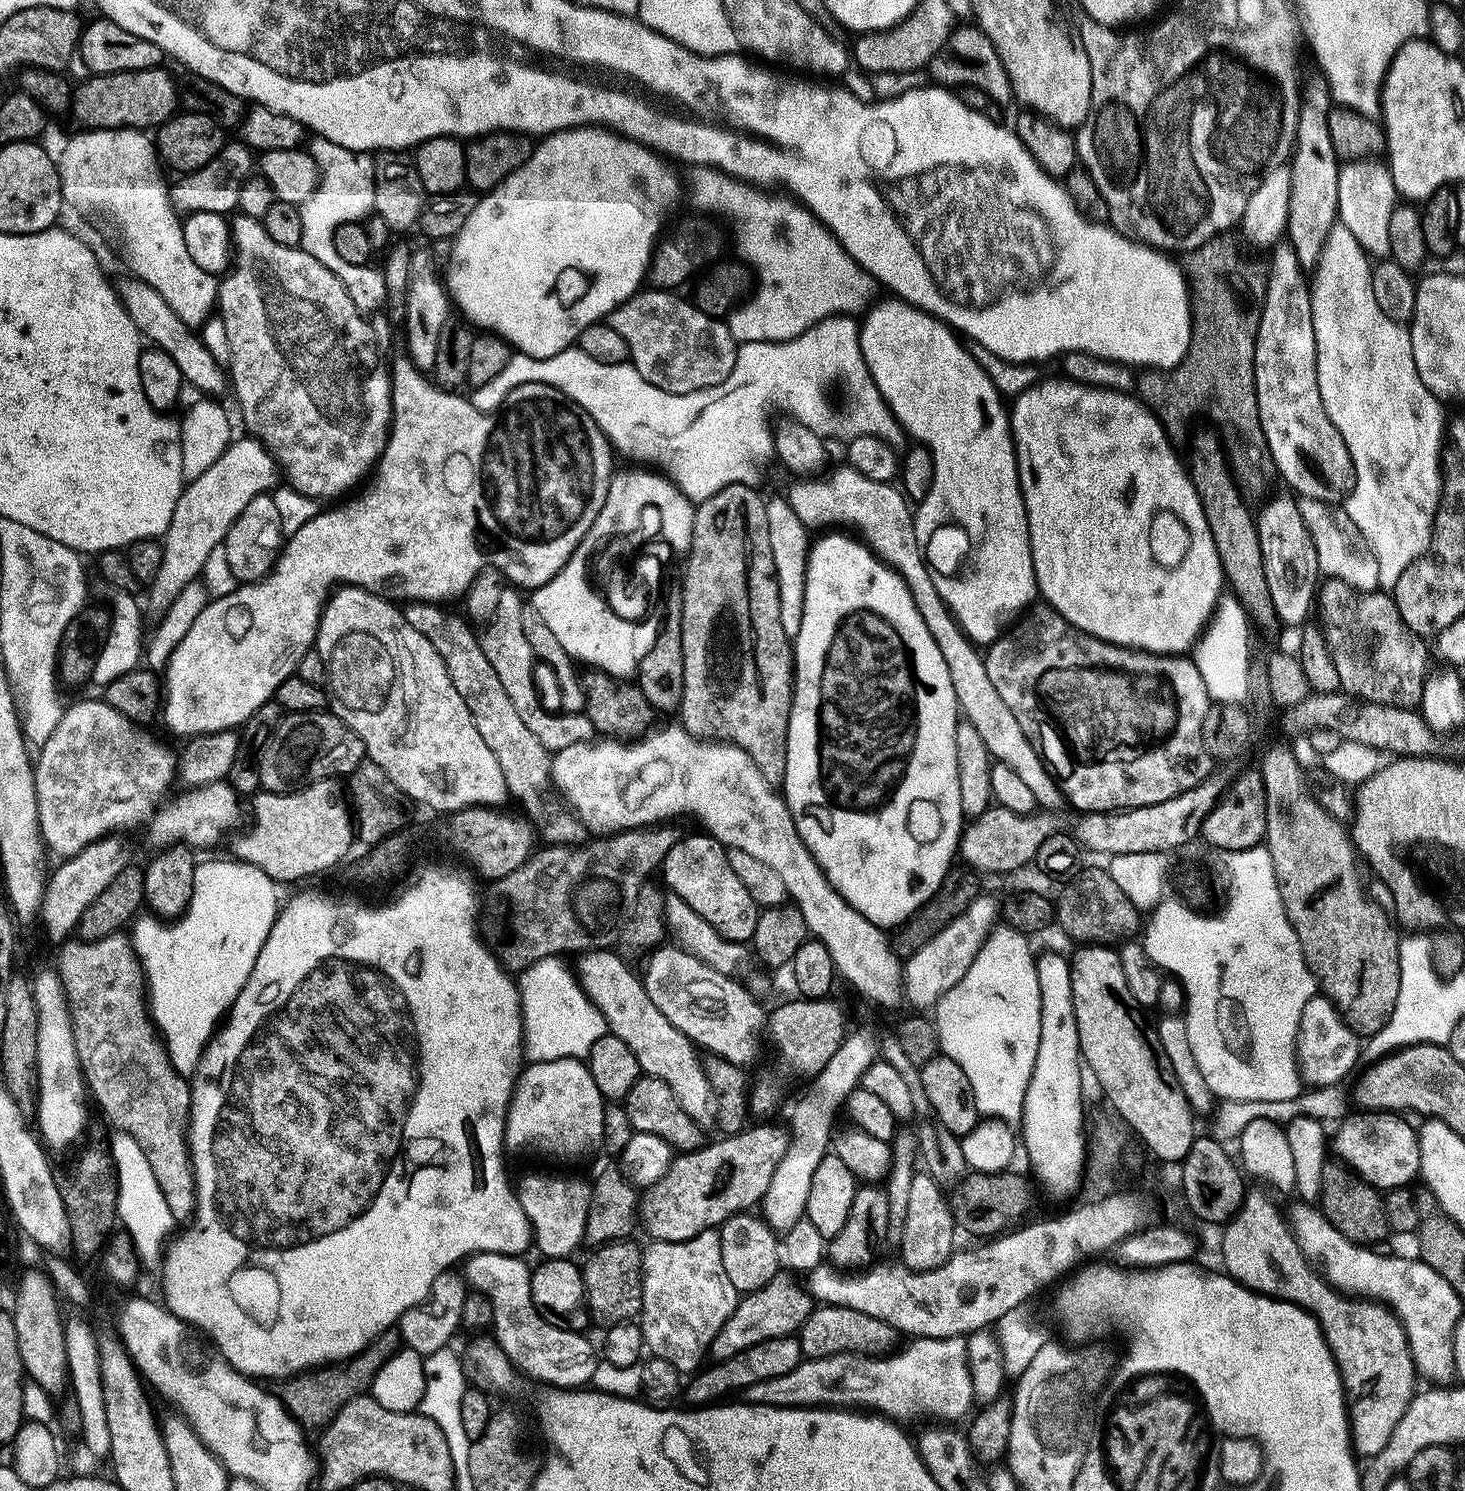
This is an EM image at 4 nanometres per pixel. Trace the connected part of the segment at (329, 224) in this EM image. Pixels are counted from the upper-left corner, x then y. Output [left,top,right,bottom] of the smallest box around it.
[299,139,376,238]

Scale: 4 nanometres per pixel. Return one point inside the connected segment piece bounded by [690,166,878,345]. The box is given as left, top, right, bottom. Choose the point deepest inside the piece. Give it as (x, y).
(804, 276)

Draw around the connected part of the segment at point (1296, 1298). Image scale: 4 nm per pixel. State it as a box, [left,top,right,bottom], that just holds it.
[1223,1203,1418,1461]

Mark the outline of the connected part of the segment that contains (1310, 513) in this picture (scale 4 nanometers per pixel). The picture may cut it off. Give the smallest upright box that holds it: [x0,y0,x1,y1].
[1299,499,1380,592]

